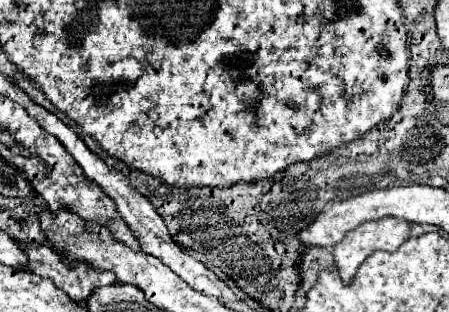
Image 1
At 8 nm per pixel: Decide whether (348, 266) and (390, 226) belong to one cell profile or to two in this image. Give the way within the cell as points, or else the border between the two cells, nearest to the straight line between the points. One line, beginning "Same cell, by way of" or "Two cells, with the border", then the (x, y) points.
Same cell, by way of (361, 254)

